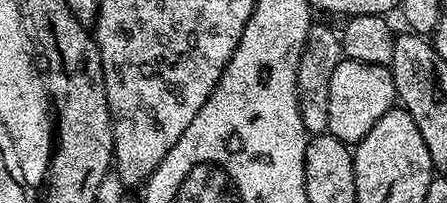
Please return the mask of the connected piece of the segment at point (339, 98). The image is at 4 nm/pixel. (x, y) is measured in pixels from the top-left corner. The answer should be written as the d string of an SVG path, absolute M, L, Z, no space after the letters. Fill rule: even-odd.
M342 60L330 76L330 120L327 133L349 144L359 144L397 101L391 69Z

